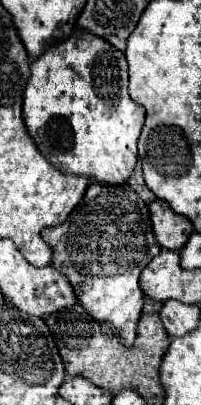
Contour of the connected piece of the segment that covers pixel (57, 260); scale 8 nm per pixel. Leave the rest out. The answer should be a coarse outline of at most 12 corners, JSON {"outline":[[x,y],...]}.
{"outline":[[91,183],[43,229],[83,309],[131,347],[161,251],[145,201]]}

